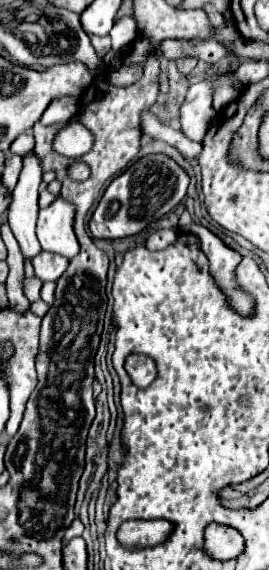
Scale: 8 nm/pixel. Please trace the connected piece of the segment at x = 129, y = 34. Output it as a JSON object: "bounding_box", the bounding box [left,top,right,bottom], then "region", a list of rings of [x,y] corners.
{"bounding_box":[109,17,137,52],"region":[[[123,17],[115,22],[109,33],[111,37],[112,49],[120,52],[124,46],[130,44],[137,36],[136,22],[132,17]]]}

